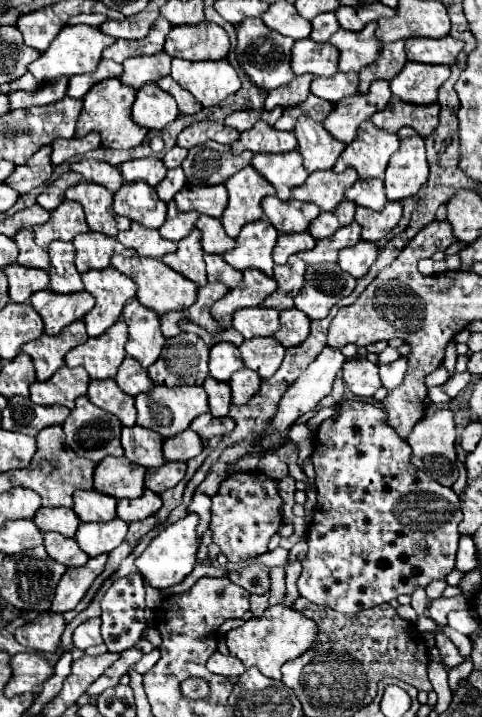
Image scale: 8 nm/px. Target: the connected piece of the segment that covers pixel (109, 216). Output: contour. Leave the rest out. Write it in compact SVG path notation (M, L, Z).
M78 183L66 191L66 199L78 201L84 207L86 221L92 231L116 237L119 231L130 228L131 220L110 211L112 193L98 183Z

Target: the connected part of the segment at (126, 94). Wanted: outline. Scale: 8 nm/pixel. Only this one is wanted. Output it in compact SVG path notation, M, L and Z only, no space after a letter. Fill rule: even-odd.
M104 79L100 83L96 83L88 93L86 97L82 99L84 101L84 109L78 117L78 127L76 127L76 137L84 137L92 131L100 133L102 137L102 145L108 147L108 149L132 149L132 147L138 147L148 129L146 127L138 127L132 123L132 115L130 115L130 107L136 99L136 91L132 87L126 87L120 83L120 79Z

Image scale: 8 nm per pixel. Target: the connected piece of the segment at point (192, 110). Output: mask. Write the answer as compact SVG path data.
M172 77L160 79L158 85L176 99L176 103L180 105L180 113L184 113L184 115L196 115L202 109L202 105L194 99L194 95L186 93L186 89L182 89L178 83L174 83Z

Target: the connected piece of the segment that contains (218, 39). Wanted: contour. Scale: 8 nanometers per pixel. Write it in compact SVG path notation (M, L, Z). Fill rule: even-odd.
M210 21L196 25L176 25L166 37L164 51L170 57L188 61L216 61L228 55L230 43L226 31Z

